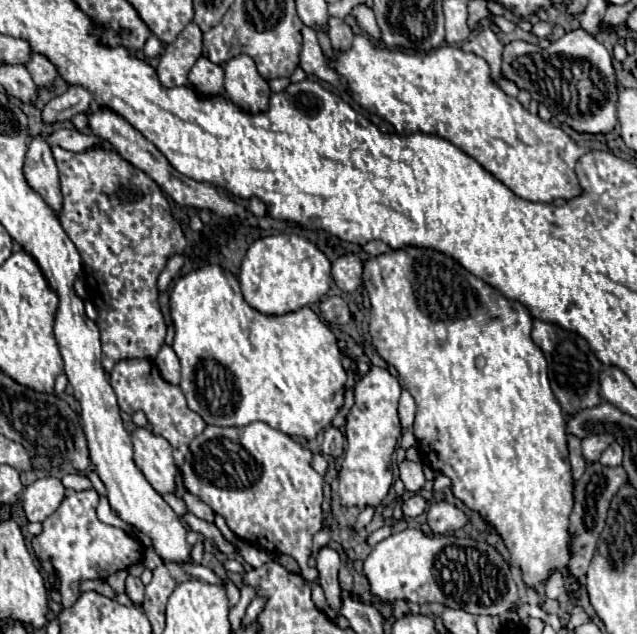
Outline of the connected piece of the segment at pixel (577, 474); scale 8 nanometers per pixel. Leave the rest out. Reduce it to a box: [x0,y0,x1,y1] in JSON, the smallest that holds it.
[567,436,585,482]

